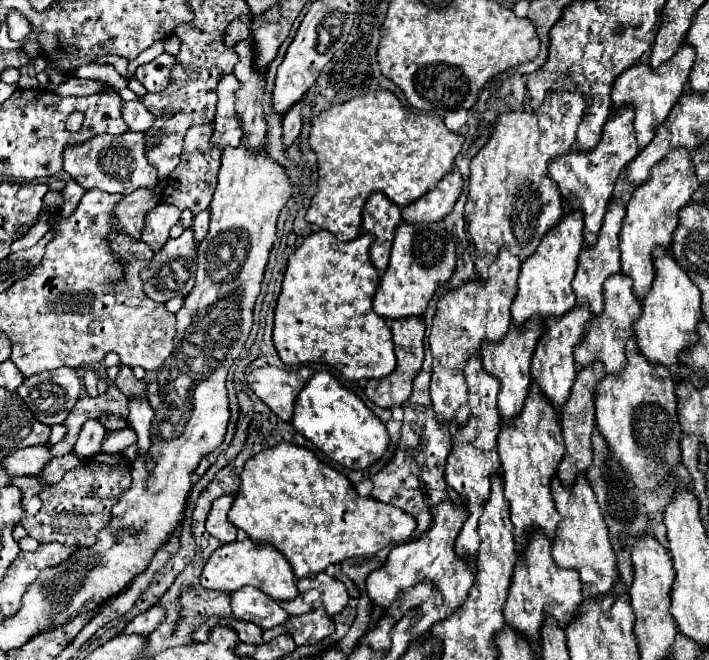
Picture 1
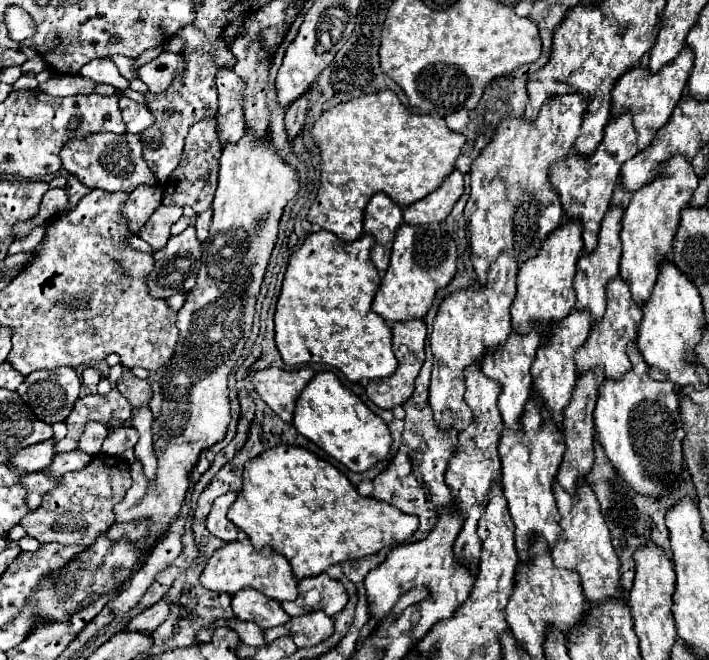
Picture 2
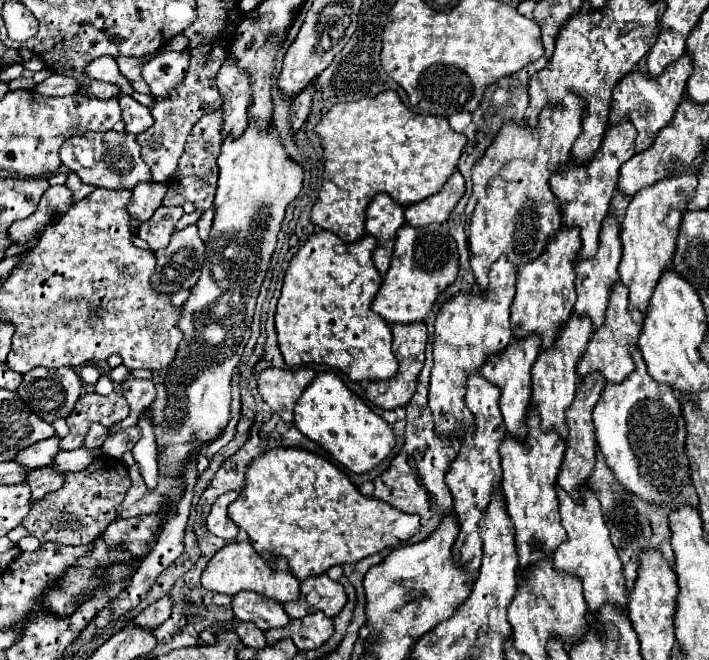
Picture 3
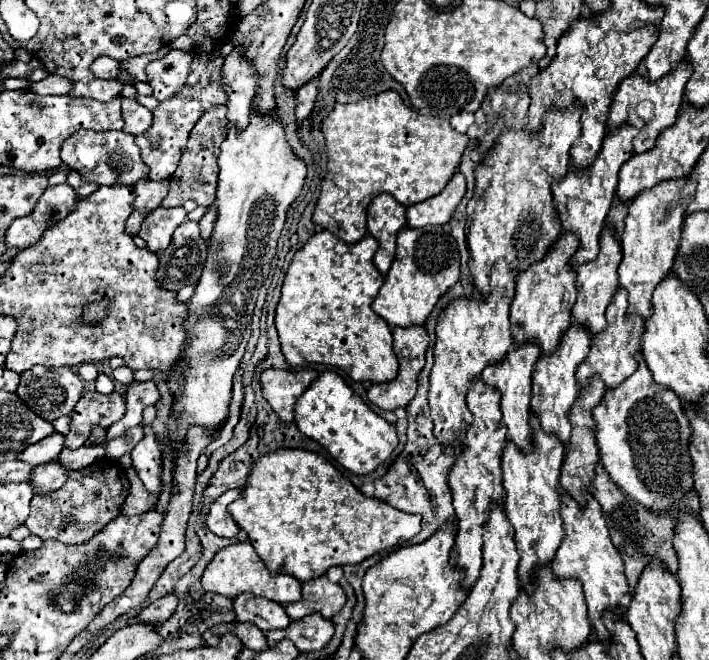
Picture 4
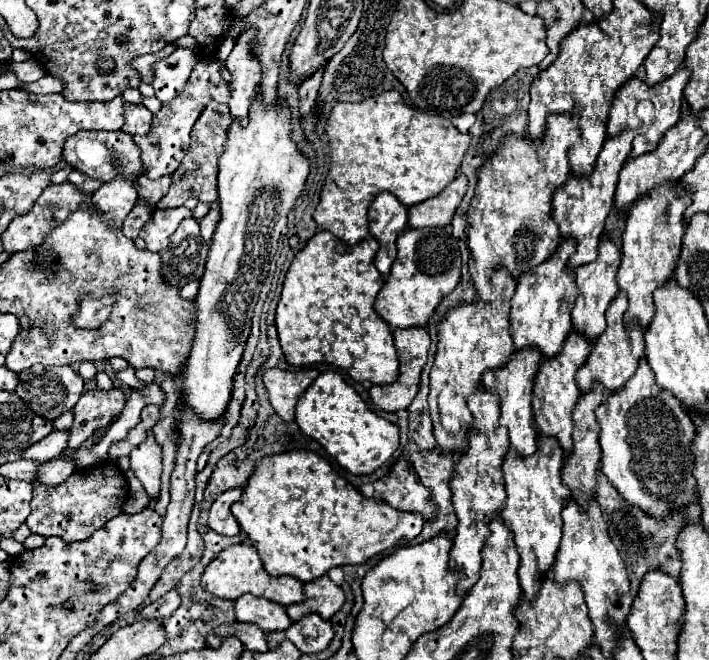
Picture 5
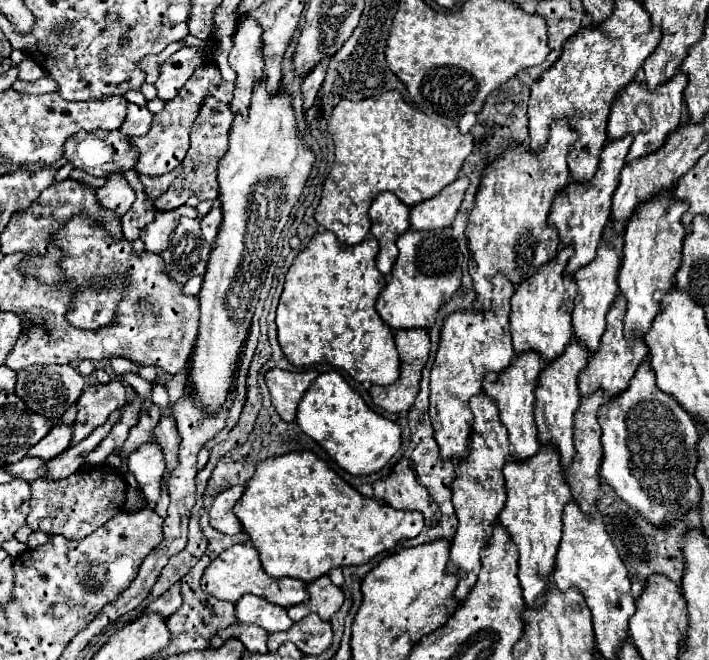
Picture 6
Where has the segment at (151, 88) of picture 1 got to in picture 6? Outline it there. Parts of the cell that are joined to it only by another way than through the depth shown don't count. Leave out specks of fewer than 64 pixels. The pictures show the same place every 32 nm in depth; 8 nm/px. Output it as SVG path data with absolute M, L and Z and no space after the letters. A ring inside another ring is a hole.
M186 46L186 48L180 48L176 54L172 54L170 60L162 64L160 78L156 82L158 98L172 100L176 96L176 92L184 86L188 76L192 76L192 72L196 68L200 68L200 64L204 64L204 60L206 60L206 52L200 48Z

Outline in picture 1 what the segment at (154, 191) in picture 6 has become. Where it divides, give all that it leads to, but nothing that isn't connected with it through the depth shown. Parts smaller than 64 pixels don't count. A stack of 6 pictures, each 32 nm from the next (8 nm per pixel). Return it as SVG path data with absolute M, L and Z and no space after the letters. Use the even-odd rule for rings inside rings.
M136 190L122 198L116 206L116 228L130 234L134 240L140 240L146 214L156 208L160 196L154 190Z

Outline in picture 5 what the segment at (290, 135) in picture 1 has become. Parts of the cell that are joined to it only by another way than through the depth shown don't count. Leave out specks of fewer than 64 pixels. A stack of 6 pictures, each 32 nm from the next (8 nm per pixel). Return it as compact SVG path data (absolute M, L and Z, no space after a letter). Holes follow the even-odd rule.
M326 66L318 68L318 72L314 72L312 76L308 76L308 80L304 80L300 84L300 90L298 92L300 92L300 114L302 116L306 116L312 110L314 102L316 102L316 94L318 94L318 88L320 88L320 82L322 82L324 68Z

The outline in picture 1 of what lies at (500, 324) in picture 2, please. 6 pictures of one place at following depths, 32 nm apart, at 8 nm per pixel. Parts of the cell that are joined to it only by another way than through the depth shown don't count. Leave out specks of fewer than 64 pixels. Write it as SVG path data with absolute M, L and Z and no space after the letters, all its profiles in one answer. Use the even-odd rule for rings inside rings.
M506 248L500 250L498 258L490 264L490 276L480 282L468 282L460 288L444 294L438 302L438 310L432 322L430 332L430 350L434 356L432 364L432 382L430 382L430 398L436 412L436 420L450 424L456 422L458 427L464 426L472 412L466 402L466 380L464 380L464 364L470 356L478 356L484 342L500 342L510 330L510 304L516 296L516 280L520 272L518 256L510 254Z

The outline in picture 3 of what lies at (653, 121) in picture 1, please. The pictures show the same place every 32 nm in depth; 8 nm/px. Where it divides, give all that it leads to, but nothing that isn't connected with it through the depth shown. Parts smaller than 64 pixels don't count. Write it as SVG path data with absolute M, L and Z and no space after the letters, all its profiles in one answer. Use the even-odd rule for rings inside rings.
M688 54L684 58L680 58L676 64L672 64L672 68L668 68L664 72L664 76L658 76L658 78L650 78L650 76L644 76L640 72L630 72L614 88L608 124L614 126L622 118L630 118L630 122L638 130L636 152L644 152L646 148L650 148L654 144L656 134L674 120L674 112L682 102L686 80L688 80L690 74L692 74L692 60L690 60Z

